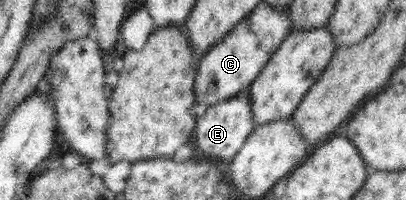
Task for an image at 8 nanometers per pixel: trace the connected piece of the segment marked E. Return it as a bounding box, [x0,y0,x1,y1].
[190,90,255,164]

